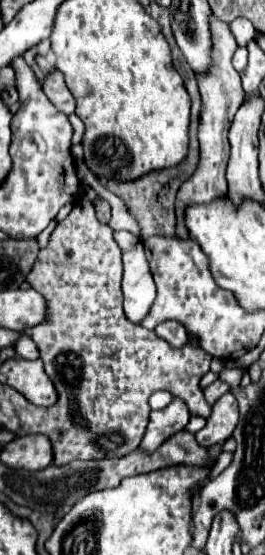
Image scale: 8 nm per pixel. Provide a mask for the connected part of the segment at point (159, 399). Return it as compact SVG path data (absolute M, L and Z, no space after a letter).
M155 392L153 396L151 396L151 400L149 400L149 406L151 406L151 410L161 410L161 408L165 408L169 402L171 402L173 398L171 398L171 394L167 394L167 392Z

